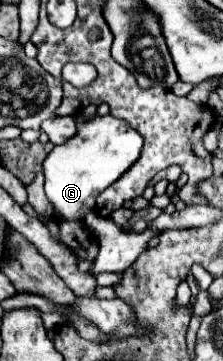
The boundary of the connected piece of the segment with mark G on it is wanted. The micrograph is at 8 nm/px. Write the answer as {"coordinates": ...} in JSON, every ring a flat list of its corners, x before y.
{"coordinates":[[76,116,76,134,54,150,44,160,46,198,68,222,82,222,94,208,96,196,116,182,140,156,142,136,130,128,124,120,114,116,94,116,94,120,82,120]]}

